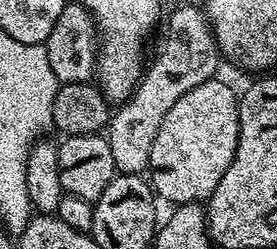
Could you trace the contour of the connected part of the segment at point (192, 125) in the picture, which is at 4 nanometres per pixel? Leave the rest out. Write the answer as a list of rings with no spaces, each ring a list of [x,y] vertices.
[[[212,78],[182,94],[170,107],[164,121],[161,122],[153,148],[149,153],[149,183],[160,201],[168,200],[168,205],[197,204],[206,202],[217,190],[217,182],[229,170],[233,154],[237,150],[239,137],[239,96],[225,81]]]

